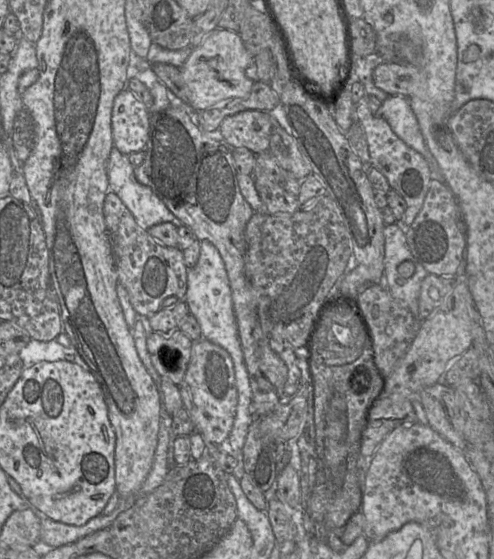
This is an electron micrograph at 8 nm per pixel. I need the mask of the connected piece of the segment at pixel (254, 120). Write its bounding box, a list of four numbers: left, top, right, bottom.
[218,110,272,155]

